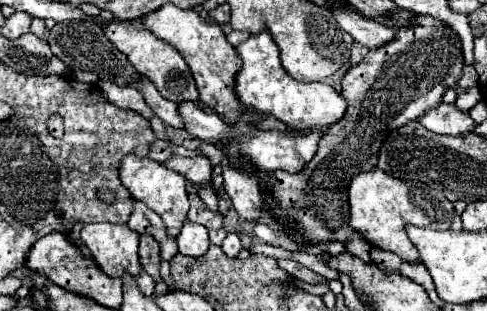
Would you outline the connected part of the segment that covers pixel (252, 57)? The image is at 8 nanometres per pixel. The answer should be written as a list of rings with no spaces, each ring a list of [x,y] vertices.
[[[266,30],[258,36],[250,36],[236,50],[242,58],[242,70],[236,74],[236,94],[250,110],[272,114],[292,130],[312,130],[316,126],[326,128],[332,126],[332,122],[338,122],[340,116],[344,116],[348,104],[330,84],[304,84],[288,76],[280,62],[278,46]]]

